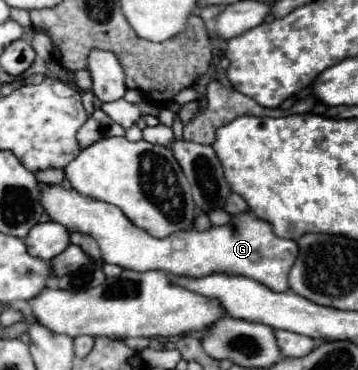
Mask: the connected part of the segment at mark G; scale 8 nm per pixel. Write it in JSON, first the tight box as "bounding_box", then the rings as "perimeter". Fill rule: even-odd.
{"bounding_box":[40,184,298,292],"perimeter":[[[40,184],[40,202],[50,220],[64,224],[68,232],[82,232],[92,236],[100,246],[102,260],[126,270],[162,270],[174,276],[206,276],[212,272],[228,272],[248,276],[274,292],[286,292],[288,272],[298,256],[298,246],[294,240],[278,238],[268,222],[254,218],[252,214],[232,216],[232,222],[226,226],[212,226],[204,232],[176,232],[158,240],[136,228],[120,208],[96,198],[88,198],[74,188],[64,188],[60,184]]]}

